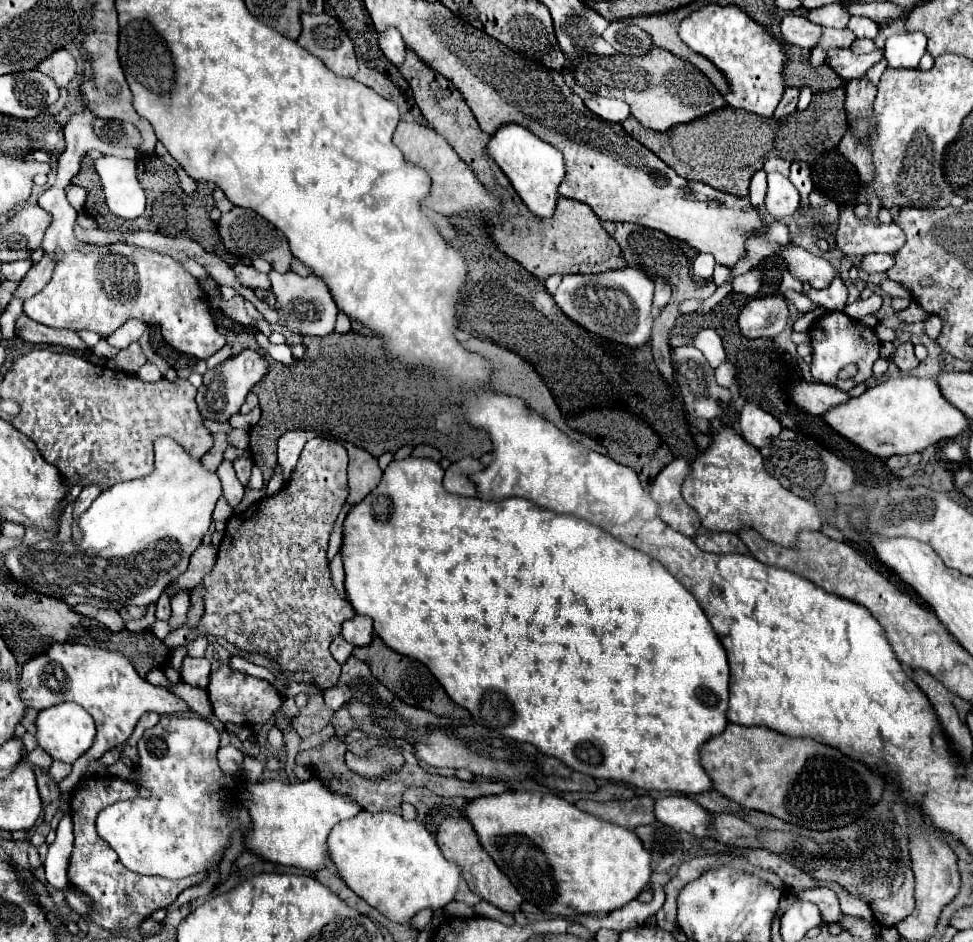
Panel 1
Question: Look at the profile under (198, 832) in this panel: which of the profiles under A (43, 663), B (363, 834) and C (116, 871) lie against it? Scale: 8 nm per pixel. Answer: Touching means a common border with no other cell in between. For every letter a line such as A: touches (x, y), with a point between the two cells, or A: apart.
A: touches (174, 714)
B: apart
C: touches (117, 853)

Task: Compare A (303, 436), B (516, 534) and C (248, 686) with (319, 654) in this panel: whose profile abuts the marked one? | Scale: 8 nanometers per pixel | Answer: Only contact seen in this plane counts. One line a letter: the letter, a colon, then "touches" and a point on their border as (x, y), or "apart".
A: touches (299, 455)
B: touches (351, 605)
C: apart

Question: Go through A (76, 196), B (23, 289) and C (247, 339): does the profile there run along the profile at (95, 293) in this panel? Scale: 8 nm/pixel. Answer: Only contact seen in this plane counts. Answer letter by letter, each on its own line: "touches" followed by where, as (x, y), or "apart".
A: touches (68, 200)
B: touches (48, 280)
C: touches (222, 333)

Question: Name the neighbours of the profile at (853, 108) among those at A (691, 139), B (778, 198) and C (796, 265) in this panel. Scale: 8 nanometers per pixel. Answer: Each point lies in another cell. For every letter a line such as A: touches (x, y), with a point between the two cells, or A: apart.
A: touches (844, 102)
B: apart
C: apart

